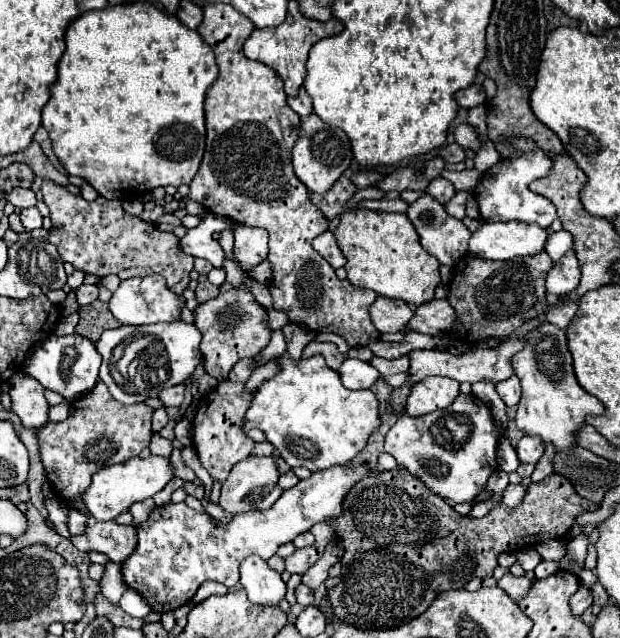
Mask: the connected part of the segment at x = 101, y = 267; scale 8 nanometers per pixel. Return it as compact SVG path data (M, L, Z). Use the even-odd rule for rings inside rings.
M44 179L42 183L44 203L50 209L52 229L48 241L58 247L58 253L64 261L72 263L84 273L104 277L110 273L118 273L128 267L146 267L154 273L162 273L174 289L174 293L182 295L190 283L190 271L194 267L194 257L186 255L180 249L180 239L170 231L158 231L154 223L148 223L140 217L134 217L122 209L120 199L104 199L98 197L94 201L86 201L80 195L72 195L66 187Z

